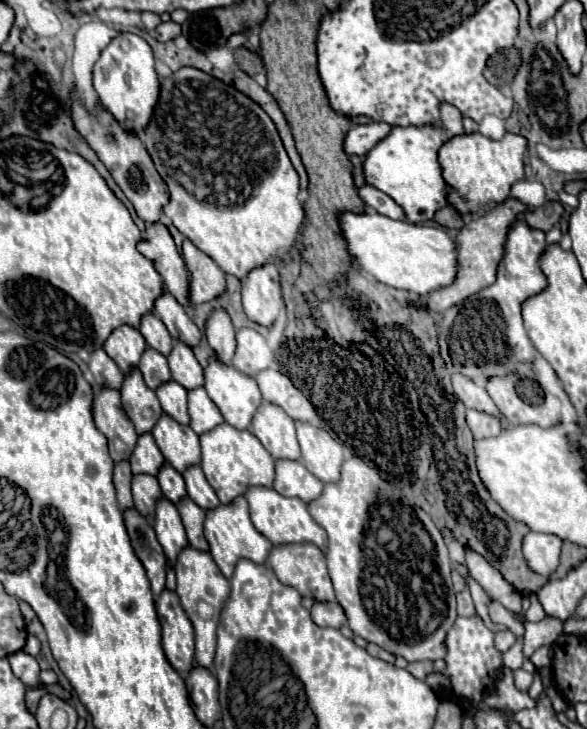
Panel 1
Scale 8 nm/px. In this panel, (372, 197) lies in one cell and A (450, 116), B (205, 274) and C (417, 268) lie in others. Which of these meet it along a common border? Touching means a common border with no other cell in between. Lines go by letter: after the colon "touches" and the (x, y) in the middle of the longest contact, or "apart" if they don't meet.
A: touches (391, 198)
B: apart
C: touches (385, 214)

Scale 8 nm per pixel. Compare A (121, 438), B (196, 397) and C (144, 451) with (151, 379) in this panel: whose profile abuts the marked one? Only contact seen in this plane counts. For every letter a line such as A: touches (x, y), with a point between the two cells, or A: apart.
A: apart
B: apart
C: apart

